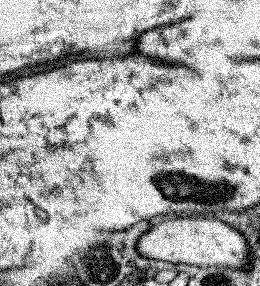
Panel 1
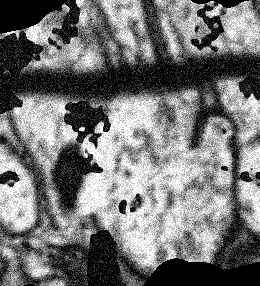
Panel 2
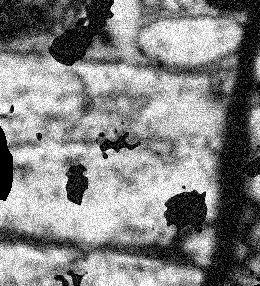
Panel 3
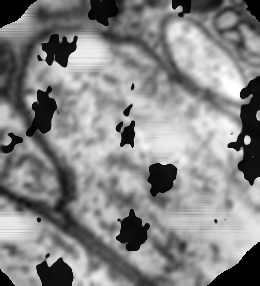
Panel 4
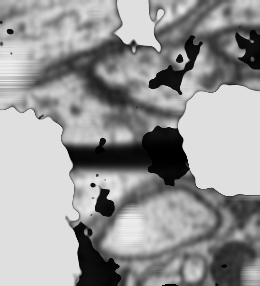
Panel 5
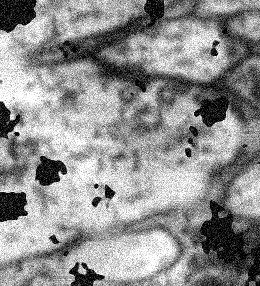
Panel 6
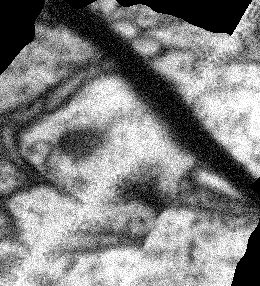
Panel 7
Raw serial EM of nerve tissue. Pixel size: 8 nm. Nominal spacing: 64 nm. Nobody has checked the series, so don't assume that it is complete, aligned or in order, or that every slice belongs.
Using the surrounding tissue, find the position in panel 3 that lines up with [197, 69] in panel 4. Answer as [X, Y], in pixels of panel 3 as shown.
[175, 51]

